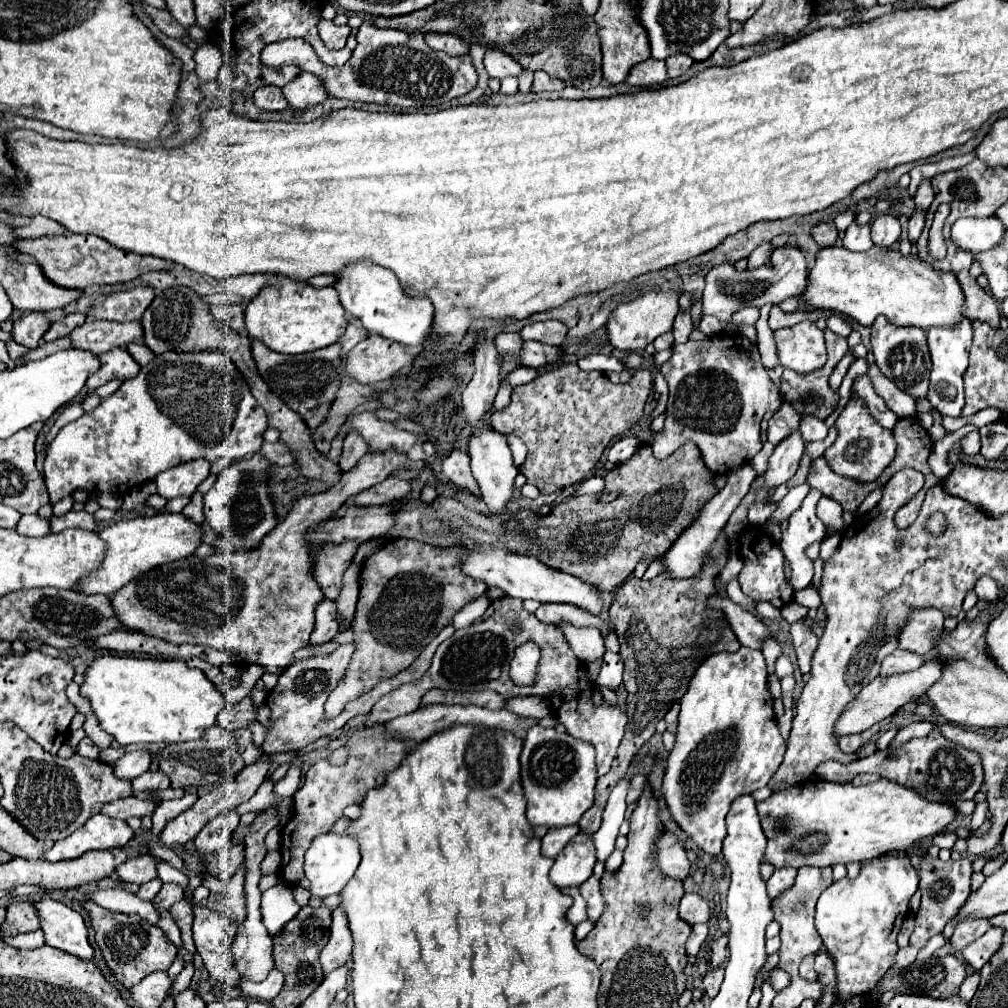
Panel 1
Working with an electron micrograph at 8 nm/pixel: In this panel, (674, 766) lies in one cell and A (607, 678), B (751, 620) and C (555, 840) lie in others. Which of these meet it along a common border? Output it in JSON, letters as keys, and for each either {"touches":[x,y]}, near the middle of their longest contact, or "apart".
{"A":"apart","B":{"touches":[750,647]},"C":"apart"}

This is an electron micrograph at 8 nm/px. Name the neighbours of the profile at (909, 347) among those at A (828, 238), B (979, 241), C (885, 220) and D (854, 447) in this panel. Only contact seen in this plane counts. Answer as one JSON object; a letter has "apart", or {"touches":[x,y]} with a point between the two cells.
{"A":"apart","B":"apart","C":"apart","D":"apart"}

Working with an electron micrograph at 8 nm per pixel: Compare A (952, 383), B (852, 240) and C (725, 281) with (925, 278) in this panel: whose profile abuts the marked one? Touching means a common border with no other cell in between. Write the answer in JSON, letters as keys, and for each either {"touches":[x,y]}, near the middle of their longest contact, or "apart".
{"A":{"touches":[946,326]},"B":{"touches":[857,251]},"C":{"touches":[807,281]}}

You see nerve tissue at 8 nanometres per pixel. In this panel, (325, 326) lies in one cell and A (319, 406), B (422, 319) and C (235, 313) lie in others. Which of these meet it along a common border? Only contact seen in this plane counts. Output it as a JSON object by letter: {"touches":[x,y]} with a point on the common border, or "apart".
{"A":{"touches":[291,354]},"B":{"touches":[340,301]},"C":{"touches":[243,319]}}

